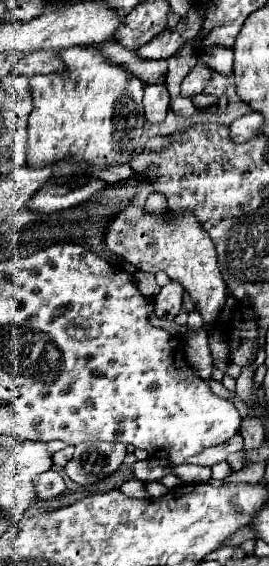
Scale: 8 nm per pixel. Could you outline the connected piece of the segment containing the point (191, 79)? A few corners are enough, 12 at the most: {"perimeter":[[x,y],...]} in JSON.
{"perimeter":[[198,63],[182,81],[182,95],[191,98],[206,89],[210,67]]}

